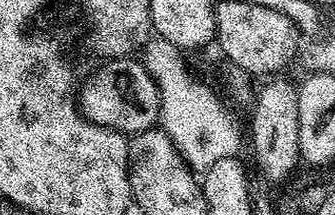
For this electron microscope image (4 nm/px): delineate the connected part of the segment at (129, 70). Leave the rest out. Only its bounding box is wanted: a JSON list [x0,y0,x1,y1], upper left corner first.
[77,57,163,137]

